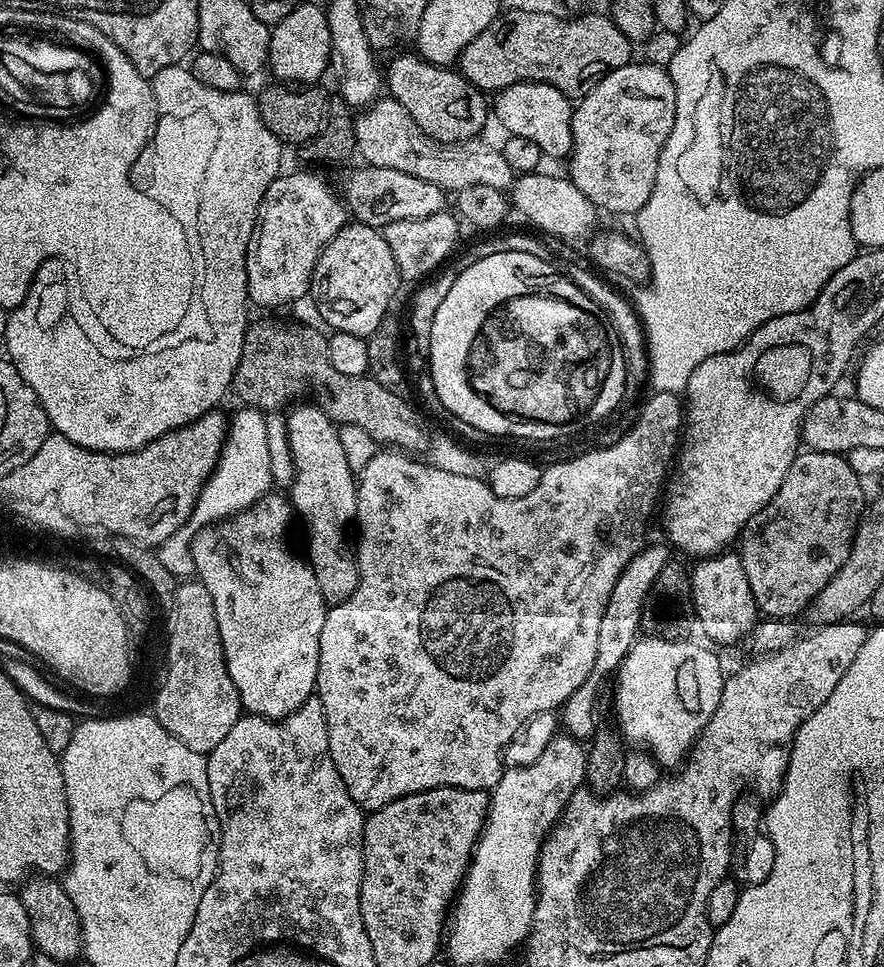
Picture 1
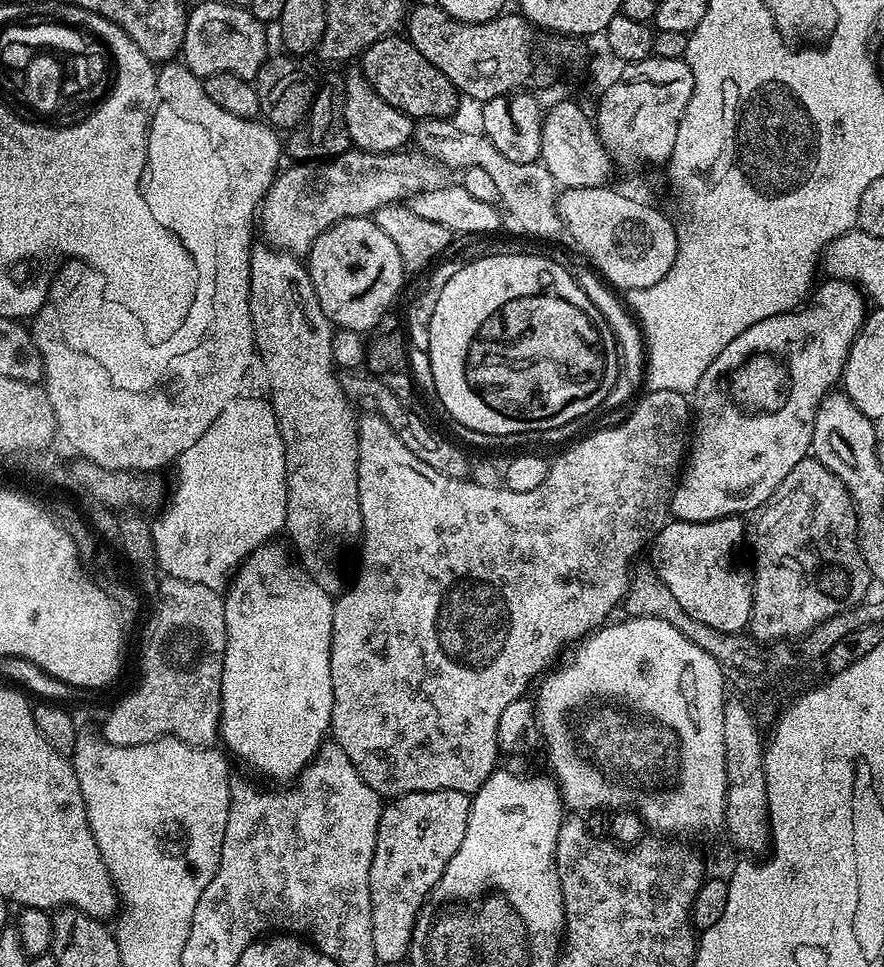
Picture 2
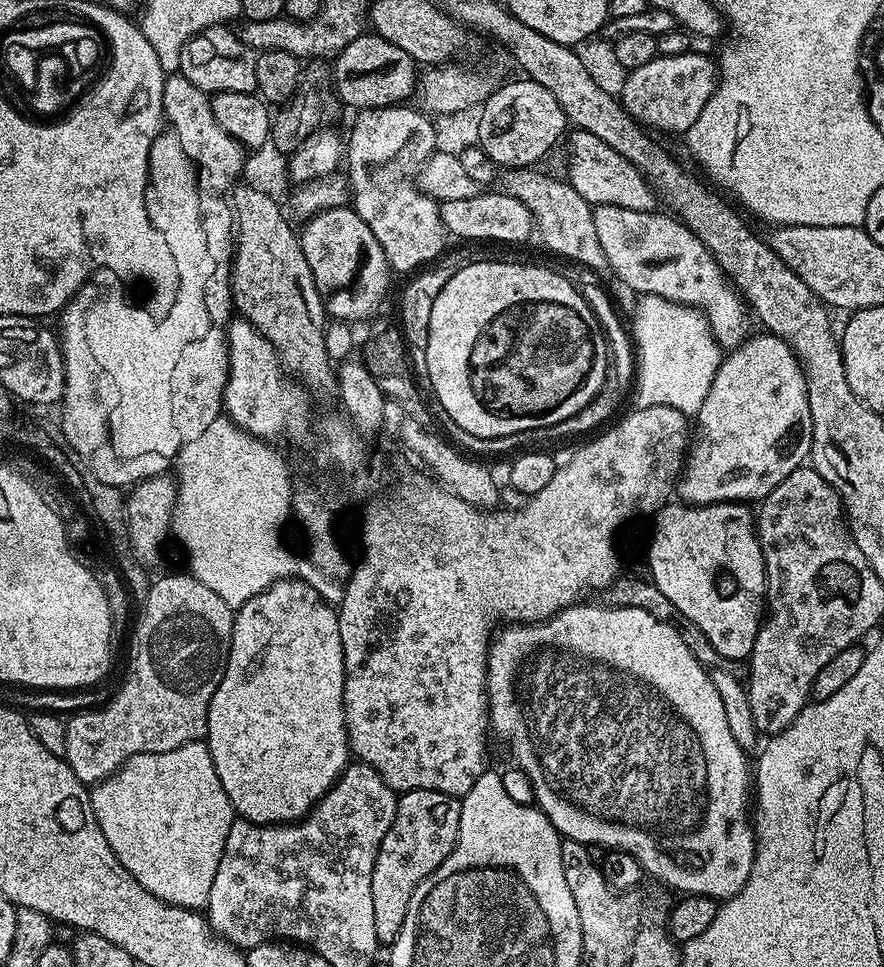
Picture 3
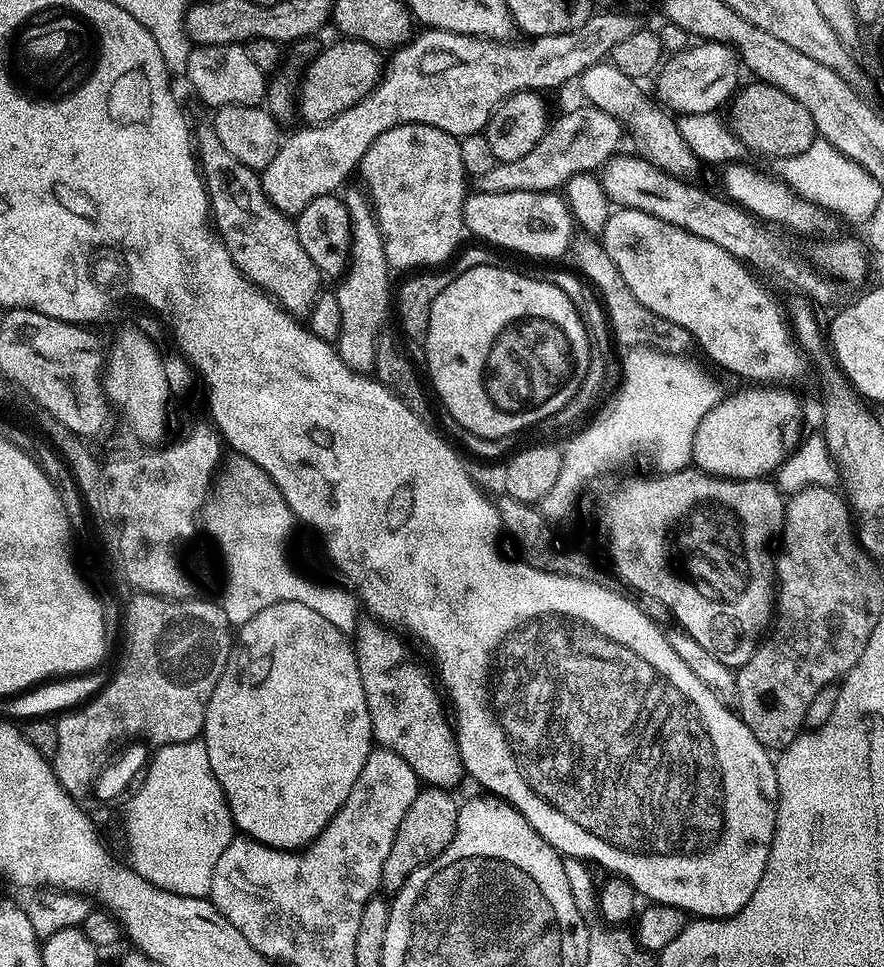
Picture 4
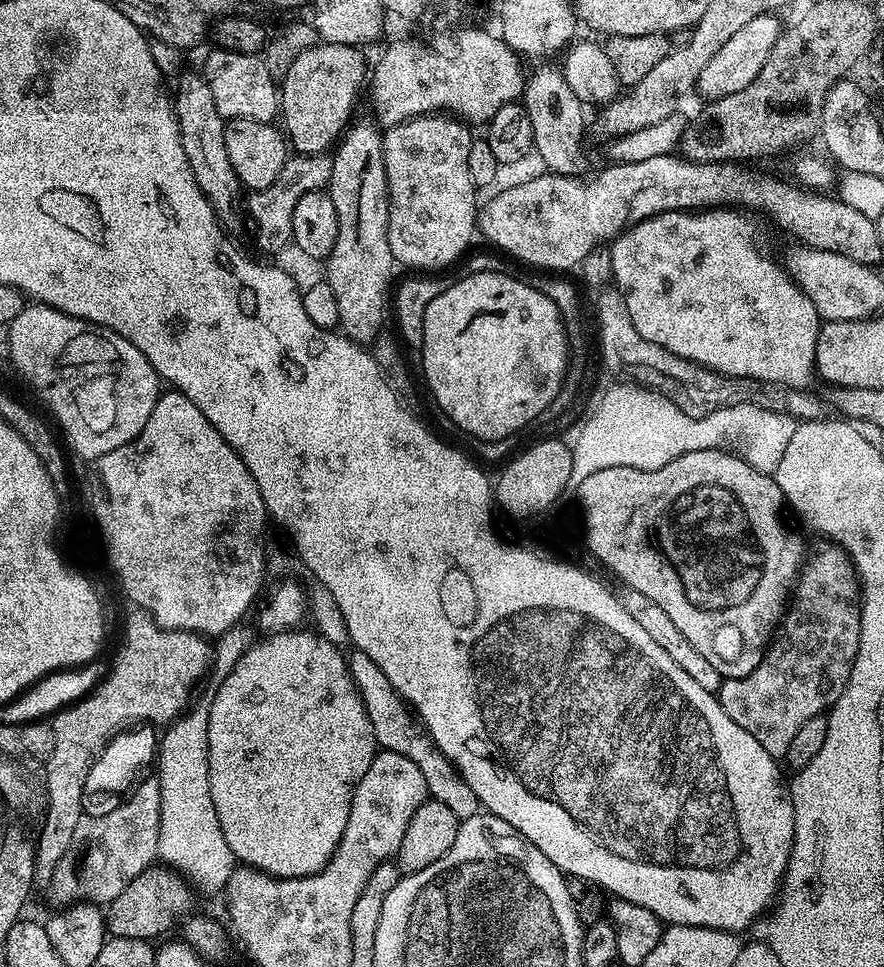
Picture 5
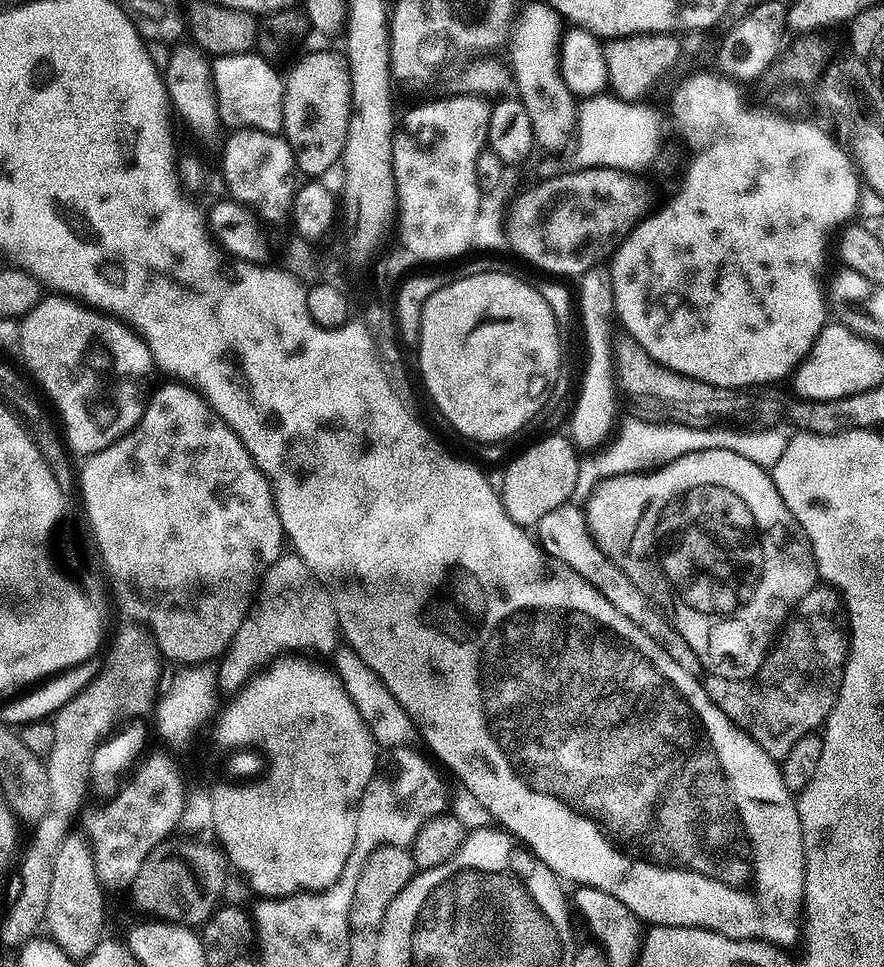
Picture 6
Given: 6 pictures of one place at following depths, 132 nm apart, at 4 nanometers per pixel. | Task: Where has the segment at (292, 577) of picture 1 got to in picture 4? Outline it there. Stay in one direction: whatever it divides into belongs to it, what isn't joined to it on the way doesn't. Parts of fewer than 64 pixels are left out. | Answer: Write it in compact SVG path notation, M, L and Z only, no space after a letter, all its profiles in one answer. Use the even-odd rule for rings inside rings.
M293 600L266 606L266 610L258 610L258 614L250 618L250 622L239 625L232 658L228 661L218 686L214 686L214 694L206 706L202 739L206 754L210 754L210 770L214 770L214 778L218 778L218 786L222 786L222 794L232 811L233 825L239 831L241 828L244 831L241 833L247 839L285 850L299 850L311 844L330 822L330 818L338 814L342 802L346 802L350 790L354 790L354 782L358 782L362 766L366 766L366 758L374 747L370 710L366 706L366 690L362 690L362 674L358 674L358 658L353 641L344 636L347 636L345 629L334 626L334 622L326 622L326 618L318 614L318 610L310 610L310 606L302 606L302 602Z

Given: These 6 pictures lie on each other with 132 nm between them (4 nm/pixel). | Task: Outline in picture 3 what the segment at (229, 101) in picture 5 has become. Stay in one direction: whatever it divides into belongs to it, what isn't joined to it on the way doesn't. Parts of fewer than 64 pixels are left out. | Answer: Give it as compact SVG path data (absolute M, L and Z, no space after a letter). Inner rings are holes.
M212 24L200 31L199 36L192 37L184 43L182 58L178 62L179 75L190 78L198 90L209 94L217 92L250 92L255 93L256 87L256 58L257 53L246 42L240 40L235 31L231 32L224 24Z

